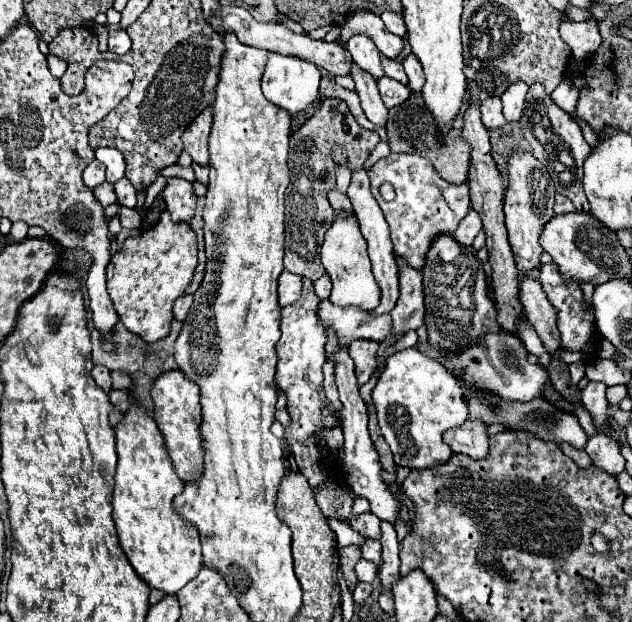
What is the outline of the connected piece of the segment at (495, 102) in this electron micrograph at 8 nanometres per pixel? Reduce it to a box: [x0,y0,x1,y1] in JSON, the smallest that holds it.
[482,97,506,127]

